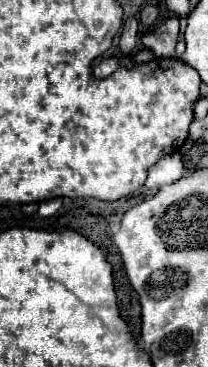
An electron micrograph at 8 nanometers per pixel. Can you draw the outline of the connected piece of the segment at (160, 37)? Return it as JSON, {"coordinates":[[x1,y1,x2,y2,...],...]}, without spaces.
{"coordinates":[[167,19,163,25,159,25,155,31,147,31,141,37,141,45,149,51,153,51,157,57,175,57,175,45,179,35,179,21]]}

